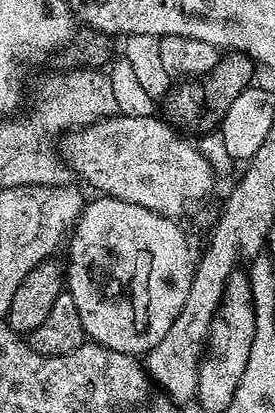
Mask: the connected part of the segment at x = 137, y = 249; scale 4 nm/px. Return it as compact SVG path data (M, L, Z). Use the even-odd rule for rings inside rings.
M98 195L95 198L91 205L89 202L83 208L78 220L72 226L72 232L69 234L70 262L65 262L64 265L64 285L72 295L76 307L80 310L80 323L84 323L84 331L93 344L103 345L120 353L145 355L149 353L152 347L156 347L156 343L160 343L160 339L164 339L164 335L168 335L168 327L172 327L172 323L176 323L176 315L180 315L180 311L184 307L184 299L188 299L188 291L192 287L196 253L190 250L190 241L182 234L182 229L178 226L181 224L177 220L161 217L159 213L148 211L148 207L140 207L136 203L124 203L115 197Z

